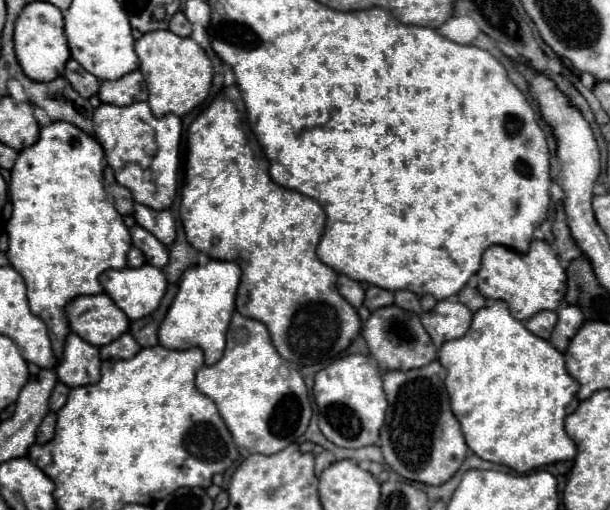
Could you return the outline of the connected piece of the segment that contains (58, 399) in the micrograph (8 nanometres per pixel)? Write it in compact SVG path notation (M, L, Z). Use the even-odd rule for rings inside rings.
M57 384L55 386L55 390L53 390L53 394L51 394L51 400L49 400L49 408L53 410L53 412L57 412L63 404L65 404L65 400L67 400L67 394L69 394L69 388L65 386L65 384Z

